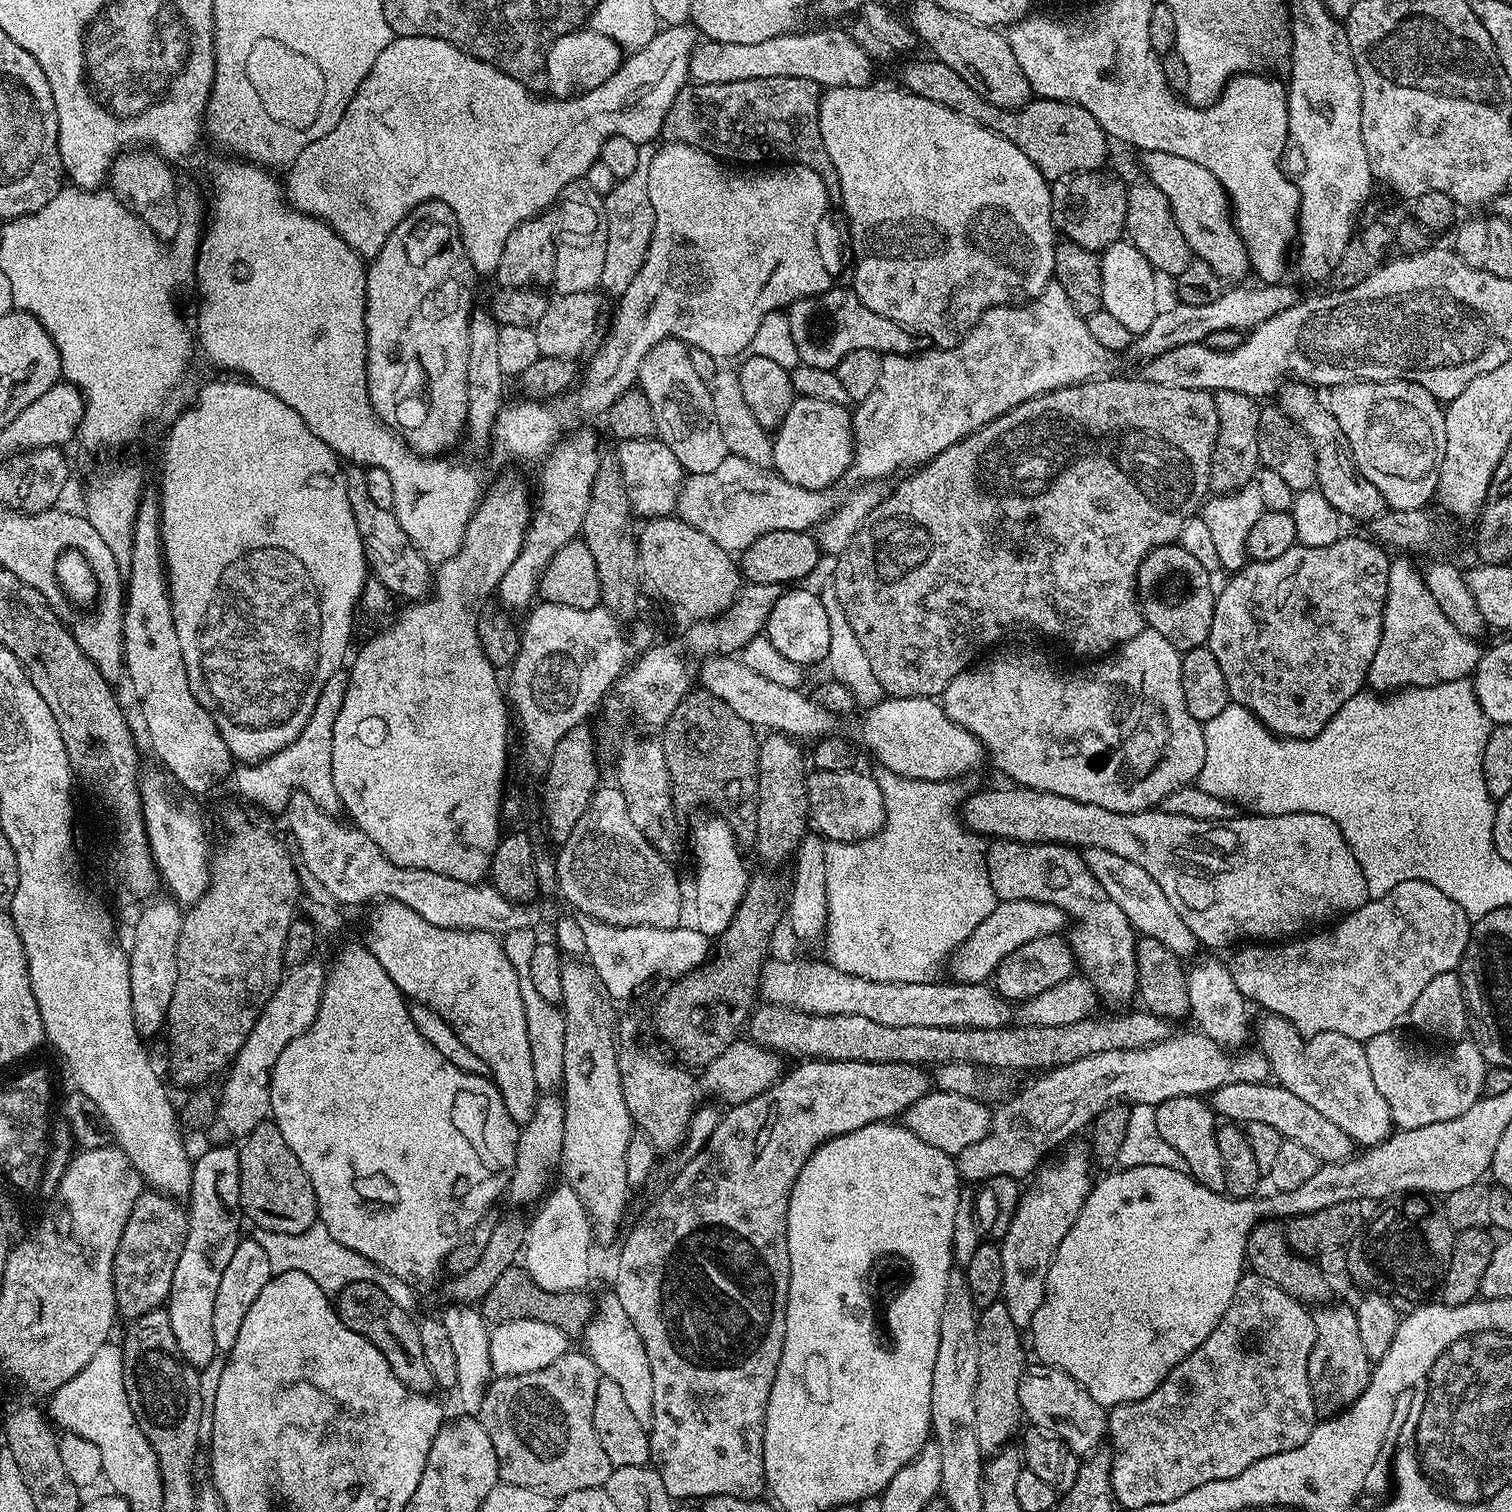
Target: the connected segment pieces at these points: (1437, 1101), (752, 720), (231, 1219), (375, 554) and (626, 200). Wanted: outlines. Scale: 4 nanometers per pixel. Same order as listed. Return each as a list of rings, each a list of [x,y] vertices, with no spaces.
[[[1395,1031],[1383,1032],[1370,1038],[1364,1044],[1366,1062],[1370,1062],[1370,1074],[1374,1078],[1374,1086],[1378,1086],[1378,1094],[1386,1098],[1386,1106],[1390,1106],[1392,1123],[1397,1129],[1430,1126],[1430,1122],[1446,1122],[1450,1118],[1458,1118],[1474,1102],[1479,1100],[1484,1090],[1484,1073],[1486,1065],[1484,1055],[1478,1050],[1476,1041],[1471,1038],[1461,1038],[1445,1052],[1431,1052],[1428,1048],[1415,1048],[1407,1044]]]
[[[720,654],[715,658],[708,658],[698,668],[698,680],[702,683],[703,691],[708,692],[714,698],[726,702],[738,718],[746,718],[746,722],[757,730],[771,730],[782,732],[786,736],[801,738],[800,736],[812,736],[811,738],[823,738],[833,731],[833,713],[824,707],[823,703],[811,700],[803,696],[800,688],[787,688],[762,678],[755,670],[743,664],[740,658],[732,654]]]
[[[208,1148],[199,1157],[195,1157],[192,1166],[192,1185],[186,1197],[188,1214],[188,1233],[182,1246],[182,1255],[178,1258],[178,1266],[174,1270],[174,1282],[170,1282],[170,1294],[166,1301],[166,1311],[170,1318],[170,1330],[174,1330],[174,1339],[178,1342],[178,1350],[182,1350],[182,1358],[193,1364],[197,1370],[204,1367],[218,1356],[214,1346],[214,1297],[218,1295],[218,1285],[222,1282],[222,1274],[226,1266],[230,1266],[230,1257],[238,1250],[242,1233],[240,1220],[240,1154],[233,1148]]]
[[[350,466],[344,473],[350,510],[354,510],[354,522],[358,526],[358,538],[362,538],[364,560],[368,563],[371,579],[382,582],[382,586],[386,586],[386,590],[391,592],[393,597],[405,596],[405,601],[408,602],[421,599],[429,591],[434,580],[434,572],[428,559],[416,549],[414,542],[410,542],[398,522],[396,513],[392,510],[382,510],[371,500],[370,493],[366,491],[365,469]]]
[[[641,150],[638,154],[638,166],[634,174],[617,182],[607,196],[604,197],[606,210],[606,263],[602,266],[600,288],[608,291],[612,298],[618,298],[634,282],[634,274],[642,266],[646,258],[646,250],[650,246],[650,238],[654,234],[654,206],[650,206],[650,190],[648,189],[648,171],[651,155]]]

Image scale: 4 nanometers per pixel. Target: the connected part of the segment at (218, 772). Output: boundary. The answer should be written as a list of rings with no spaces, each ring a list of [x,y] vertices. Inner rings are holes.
[[[148,486],[140,493],[140,505],[138,506],[138,518],[134,522],[134,550],[132,551],[132,569],[129,570],[126,580],[126,599],[124,601],[124,667],[126,669],[127,679],[130,686],[138,688],[140,696],[143,696],[145,702],[145,715],[142,718],[142,724],[148,727],[148,736],[152,739],[152,748],[156,751],[156,756],[161,760],[159,763],[190,792],[208,792],[224,775],[231,773],[234,768],[234,757],[226,746],[226,742],[220,733],[220,724],[217,717],[211,711],[207,712],[200,703],[201,697],[192,692],[190,682],[186,678],[186,666],[182,662],[182,646],[178,646],[178,630],[174,630],[174,618],[172,617],[172,599],[168,597],[168,578],[164,567],[164,551],[160,547],[160,498],[155,487]]]

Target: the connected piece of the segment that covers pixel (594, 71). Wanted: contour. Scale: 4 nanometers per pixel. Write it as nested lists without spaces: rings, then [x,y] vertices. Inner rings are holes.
[[[593,30],[567,32],[552,43],[544,63],[543,79],[548,79],[548,88],[557,100],[581,96],[606,82],[610,74],[617,72],[622,63],[622,48],[606,34]]]

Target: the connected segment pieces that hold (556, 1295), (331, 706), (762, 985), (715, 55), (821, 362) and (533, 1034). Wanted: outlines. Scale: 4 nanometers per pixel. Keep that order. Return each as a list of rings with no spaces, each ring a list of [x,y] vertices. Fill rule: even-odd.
[[[513,1266],[502,1270],[498,1282],[494,1283],[490,1292],[478,1304],[489,1325],[495,1326],[511,1320],[533,1320],[534,1322],[547,1322],[549,1326],[558,1326],[569,1338],[581,1335],[587,1328],[594,1311],[594,1300],[588,1297],[587,1291],[578,1292],[551,1292],[542,1290],[534,1278],[523,1266]]]
[[[341,666],[338,670],[334,670],[334,674],[330,674],[330,678],[326,678],[326,686],[322,686],[322,694],[318,694],[318,702],[314,702],[314,714],[310,714],[302,734],[298,734],[298,738],[290,742],[290,746],[270,754],[265,760],[244,762],[235,769],[237,790],[246,799],[257,804],[254,805],[257,809],[265,808],[265,810],[260,809],[265,813],[283,813],[293,792],[305,792],[327,812],[336,814],[341,811],[342,805],[334,790],[332,777],[332,747],[334,718],[338,718],[338,713],[342,710],[349,675],[349,669]]]
[[[769,959],[760,970],[758,996],[761,1001],[778,1004],[781,1008],[795,1008],[811,1016],[861,1016],[870,1022],[882,1022],[882,1026],[938,1026],[939,1028],[1003,1028],[1009,1023],[1007,1003],[999,992],[987,983],[962,984],[947,982],[874,982],[846,974],[832,963],[814,960],[772,960]]]
[[[830,26],[830,27],[828,27],[828,28],[830,28],[828,30],[826,30],[824,28],[820,28],[817,30],[817,32],[802,32],[803,30],[800,30],[800,31],[793,30],[785,35],[772,37],[772,38],[767,39],[764,42],[755,43],[753,45],[734,45],[731,42],[720,42],[720,41],[705,39],[703,42],[697,43],[696,49],[694,49],[694,51],[692,52],[691,58],[689,58],[689,60],[688,60],[688,75],[697,84],[725,84],[726,82],[746,82],[750,78],[810,78],[810,82],[814,82],[815,84],[819,84],[821,89],[824,89],[824,90],[827,90],[830,88],[866,88],[866,87],[869,87],[869,85],[871,85],[873,83],[873,80],[872,80],[872,67],[874,67],[873,59],[868,56],[866,50],[864,50],[862,48],[862,46],[855,40],[855,38],[851,34],[851,31],[844,30],[844,32],[842,32],[840,29],[838,29],[836,27],[838,27],[838,26]]]
[[[830,287],[822,294],[807,296],[788,305],[786,315],[790,322],[790,335],[794,338],[794,346],[798,350],[801,364],[835,370],[838,362],[842,362],[842,358],[846,358],[846,354],[850,354],[854,350],[868,350],[868,346],[882,346],[882,344],[896,344],[898,348],[906,349],[908,354],[917,351],[918,340],[913,333],[898,322],[890,322],[890,318],[882,318],[882,314],[874,314],[874,310],[870,310],[870,306],[866,306],[866,302],[862,302],[862,298],[850,298],[850,294],[846,298],[846,310],[848,310],[846,318],[850,318],[850,322],[846,322],[846,318],[838,316],[836,310],[828,310],[828,302],[836,304],[840,298],[840,304],[842,304],[842,296],[844,294],[832,294],[832,287]],[[834,316],[838,316],[838,320],[844,320],[844,322],[840,322],[840,326],[844,324],[844,330],[852,324],[852,330],[858,328],[860,332],[866,332],[866,334],[858,334],[858,336],[852,334],[854,342],[872,342],[872,344],[828,344],[828,326],[832,328],[836,324]]]
[[[530,928],[508,931],[503,935],[501,944],[506,950],[506,958],[510,959],[514,972],[518,975],[518,988],[522,992],[523,1009],[526,1013],[527,1037],[530,1040],[531,1057],[534,1059],[534,1078],[537,1089],[542,1092],[552,1092],[563,1083],[564,1077],[563,1059],[553,1060],[554,1050],[556,1048],[557,1051],[558,1048],[558,1039],[563,1037],[563,1019],[559,1007],[541,997],[532,981],[530,963],[534,949],[540,941],[536,934],[537,931]]]

